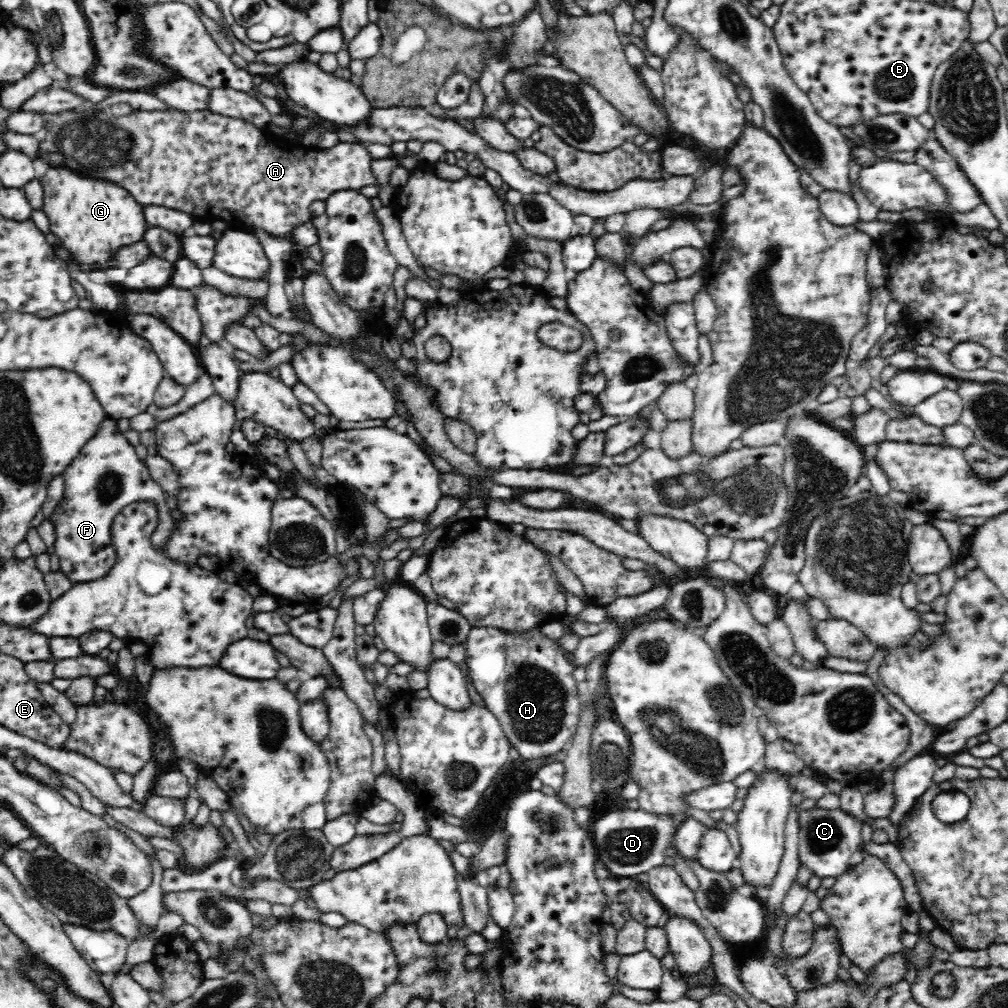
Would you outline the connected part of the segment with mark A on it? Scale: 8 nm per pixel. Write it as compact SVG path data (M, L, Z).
M81 104L80 106L72 110L62 110L57 113L57 119L51 121L47 119L47 122L42 133L41 144L39 147L39 158L43 159L49 166L56 168L66 167L73 171L78 171L82 175L88 175L104 179L104 181L110 181L110 183L124 187L138 205L143 208L149 205L164 206L168 209L180 210L181 212L190 214L194 220L200 222L212 222L214 220L223 220L227 224L227 228L248 230L255 232L256 230L263 230L272 236L278 238L288 238L292 245L292 256L298 256L299 258L308 258L308 253L305 246L292 240L292 232L296 226L311 221L310 205L316 201L326 201L333 193L339 190L359 190L366 186L378 186L378 182L372 173L372 160L374 160L367 150L359 144L349 144L341 142L337 146L330 149L313 149L312 146L305 146L294 143L288 138L283 139L281 135L271 133L270 129L258 129L251 122L241 118L225 117L221 114L210 112L208 109L197 110L192 112L179 111L176 109L164 109L164 110L135 110L126 116L113 116L110 106L106 110L97 110L91 112L88 110L88 106Z

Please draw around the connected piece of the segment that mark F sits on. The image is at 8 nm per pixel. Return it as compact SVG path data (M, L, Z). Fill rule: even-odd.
M106 418L94 436L84 444L80 454L67 466L62 473L65 482L63 497L59 500L50 516L54 524L56 539L53 544L60 568L73 583L91 582L102 578L116 564L116 549L112 545L112 522L116 514L132 502L153 502L158 511L158 524L151 534L151 545L161 550L173 531L175 520L170 517L170 509L166 505L166 493L150 476L144 462L138 459L133 445L120 432L116 420Z

